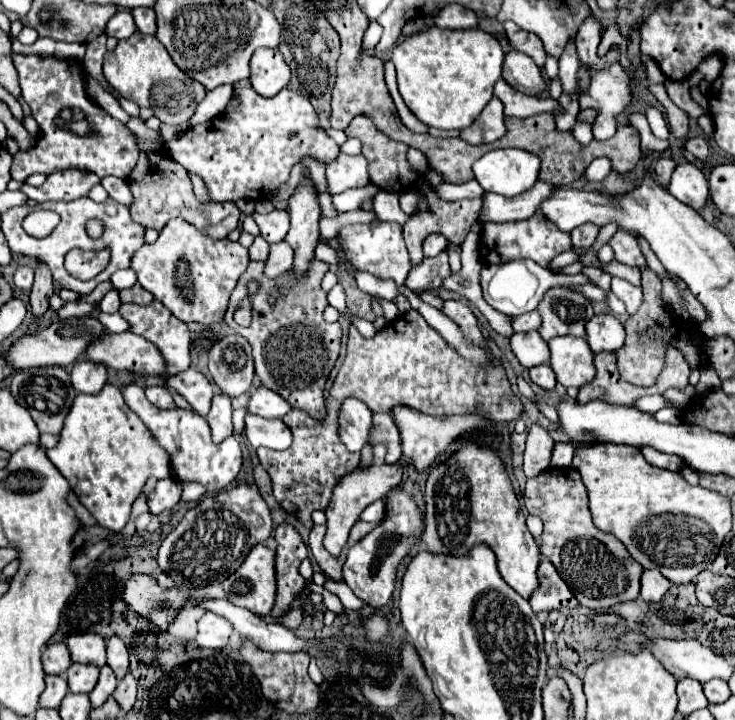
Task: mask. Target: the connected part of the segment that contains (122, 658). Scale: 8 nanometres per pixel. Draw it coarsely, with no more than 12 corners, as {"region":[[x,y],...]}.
{"region":[[119,637],[107,641],[107,665],[123,679],[129,649]]}

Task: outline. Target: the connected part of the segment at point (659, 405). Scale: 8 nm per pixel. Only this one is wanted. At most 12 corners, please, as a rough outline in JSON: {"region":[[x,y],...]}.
{"region":[[663,395],[639,399],[635,407],[655,415],[659,409],[669,407],[671,401]]}

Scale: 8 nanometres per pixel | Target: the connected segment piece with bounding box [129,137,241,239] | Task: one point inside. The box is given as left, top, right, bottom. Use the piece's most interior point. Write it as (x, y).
(162, 190)

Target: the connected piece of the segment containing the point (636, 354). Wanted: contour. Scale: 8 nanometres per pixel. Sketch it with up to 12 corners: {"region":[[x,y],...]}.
{"region":[[641,267],[643,305],[615,351],[621,377],[651,387],[677,347],[691,369],[709,365],[697,323],[671,313],[661,279]]}

